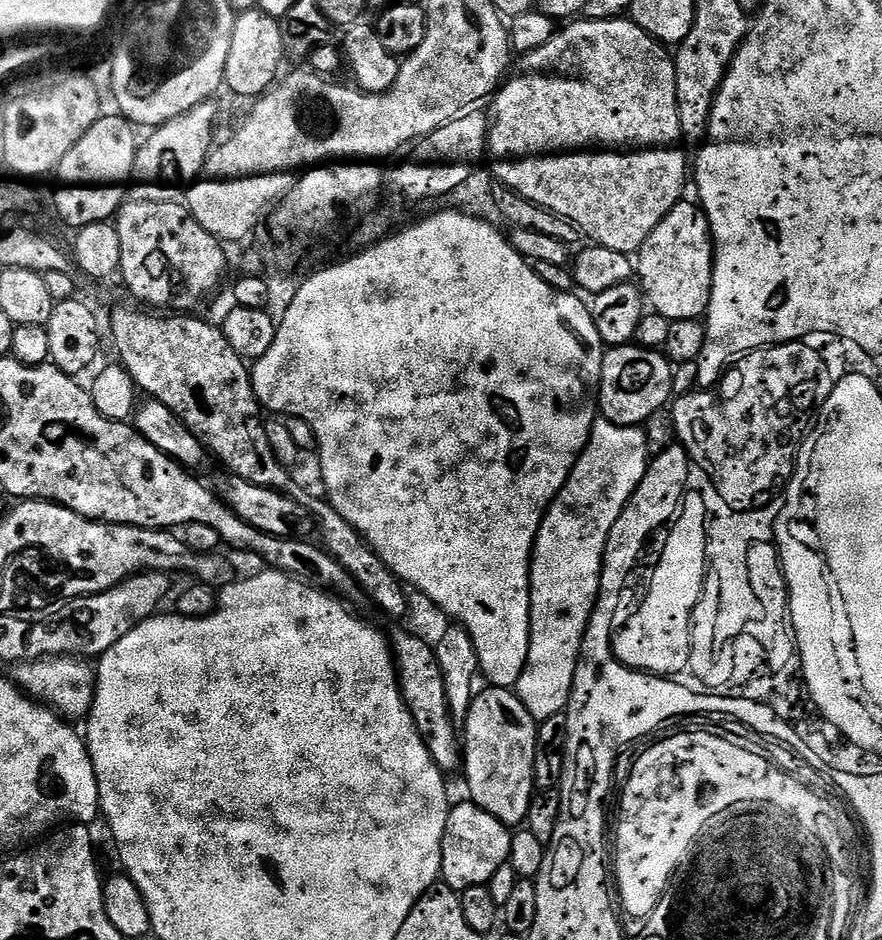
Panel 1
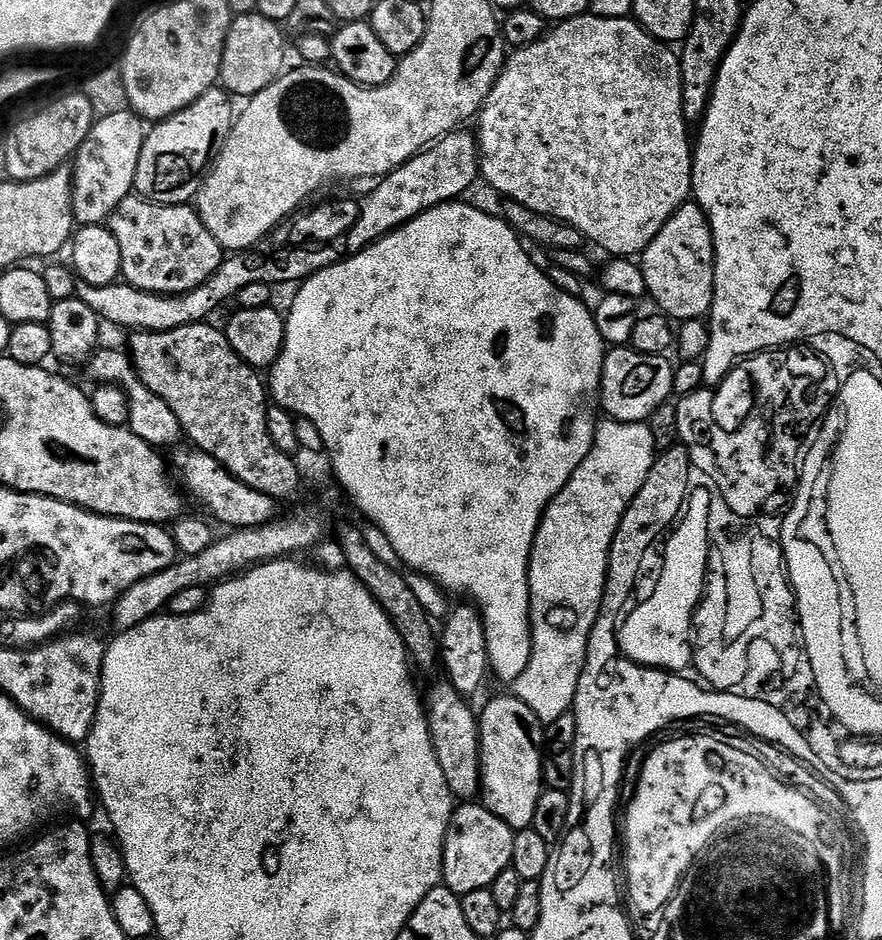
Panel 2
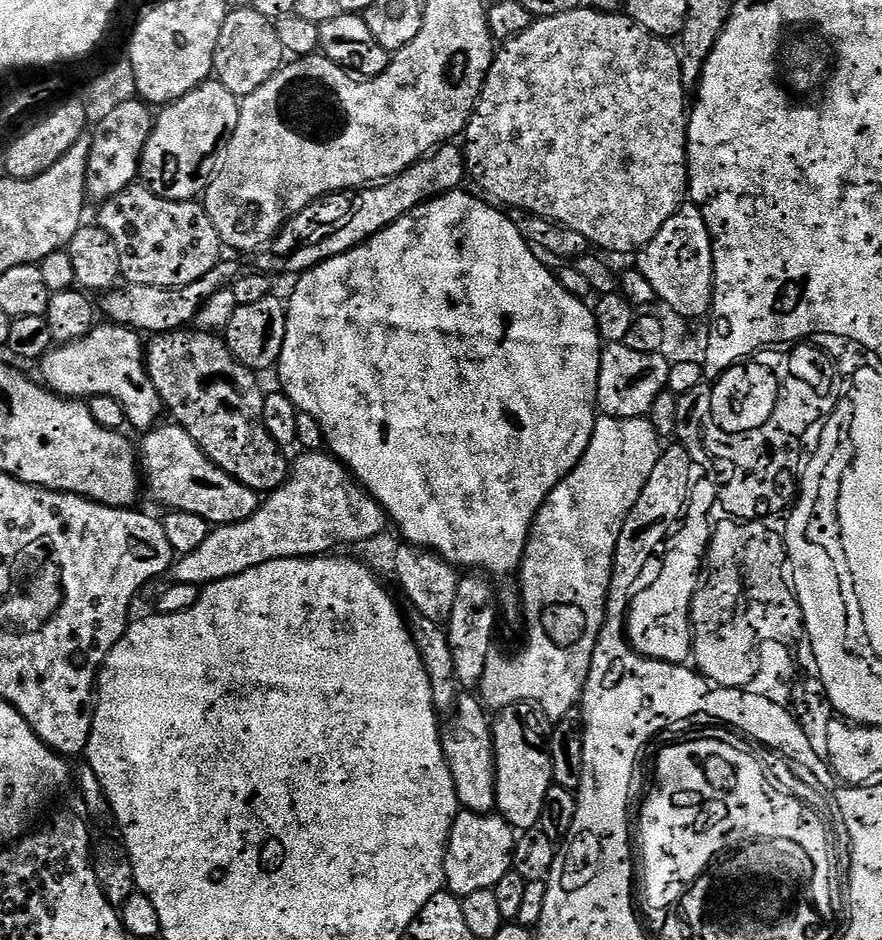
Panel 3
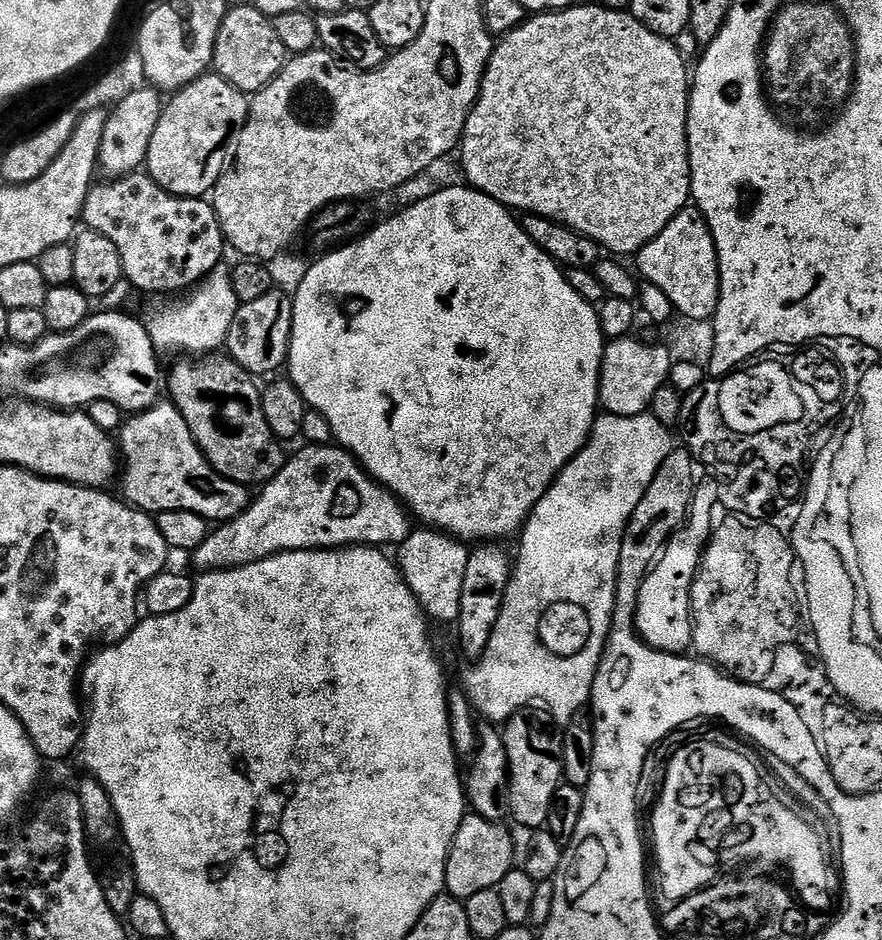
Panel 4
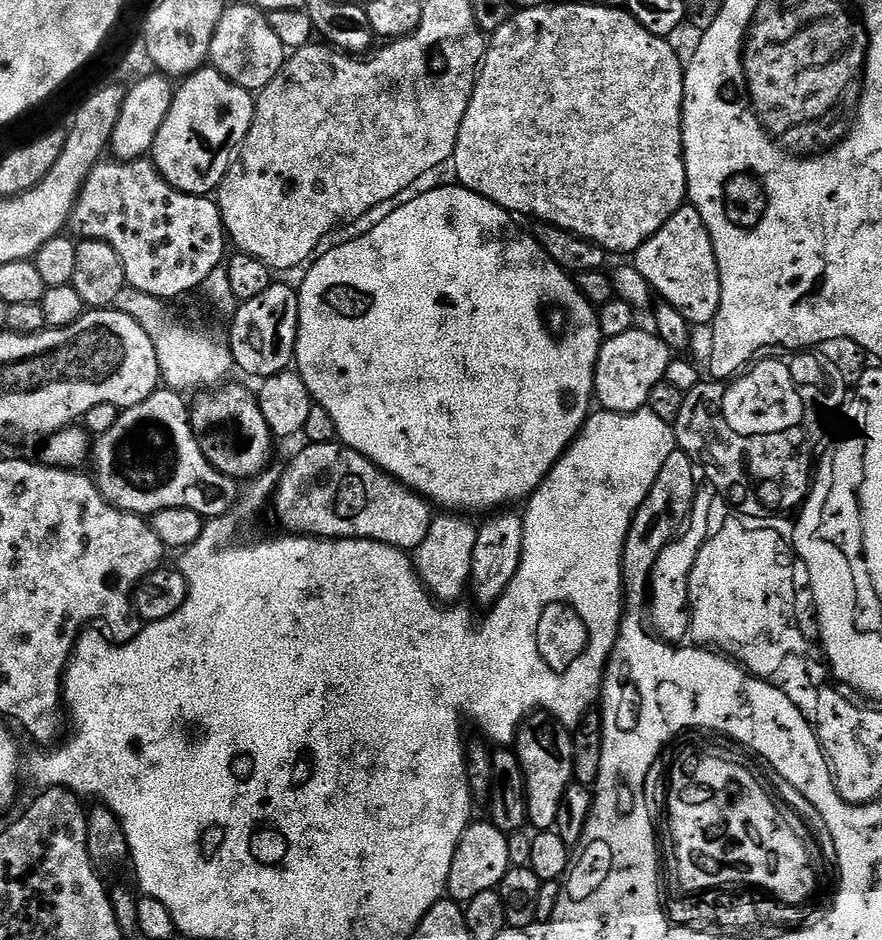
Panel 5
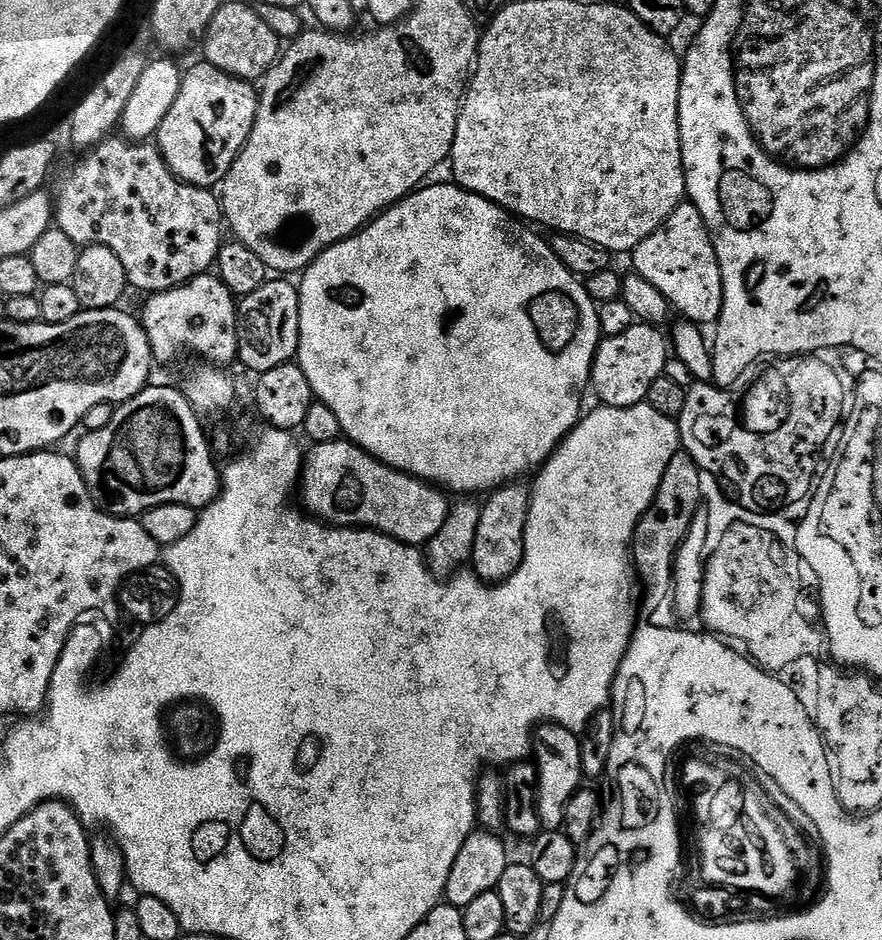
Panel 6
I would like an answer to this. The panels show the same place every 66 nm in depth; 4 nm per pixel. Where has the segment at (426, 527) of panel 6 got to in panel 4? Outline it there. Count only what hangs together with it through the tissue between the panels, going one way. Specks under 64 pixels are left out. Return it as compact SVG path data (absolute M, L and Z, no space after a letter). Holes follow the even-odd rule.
M304 446L304 449L297 454L296 457L289 459L281 468L280 473L267 484L259 489L260 497L253 499L249 503L248 508L240 516L235 516L233 520L221 523L219 526L213 527L209 531L206 542L202 542L202 546L198 546L195 552L191 553L190 560L192 564L201 573L220 572L224 568L237 568L243 564L253 564L259 560L265 560L270 556L277 556L280 552L311 552L313 550L335 550L337 548L350 548L353 546L385 546L391 544L397 546L414 531L414 520L407 508L396 499L392 492L388 491L384 485L372 479L367 472L361 468L356 457L351 452L344 451L339 446Z

